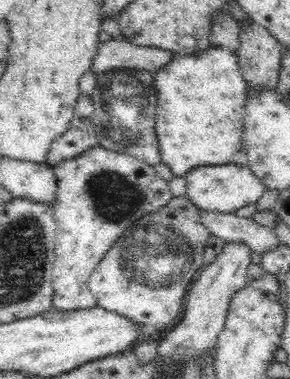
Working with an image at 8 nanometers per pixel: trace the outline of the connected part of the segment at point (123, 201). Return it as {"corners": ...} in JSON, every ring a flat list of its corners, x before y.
{"corners":[[99,144,75,158,59,162,52,169,56,178,54,217,59,228,52,308,63,312,95,308,98,304,88,285,91,273,119,236,142,216,165,206,172,192,168,181,159,176,154,165,107,150]]}

